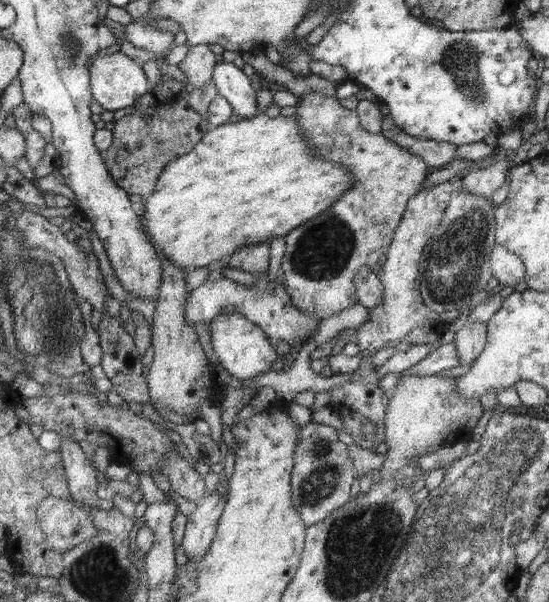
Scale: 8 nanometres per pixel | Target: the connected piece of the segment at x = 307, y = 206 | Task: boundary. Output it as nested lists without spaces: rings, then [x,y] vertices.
[[[260,114],[209,128],[195,148],[161,172],[154,192],[143,199],[144,212],[140,218],[148,238],[161,247],[161,253],[183,271],[190,272],[199,267],[215,267],[246,245],[287,236],[298,225],[325,211],[351,187],[355,187],[353,174],[341,164],[321,159],[308,147],[295,115],[271,119]]]

